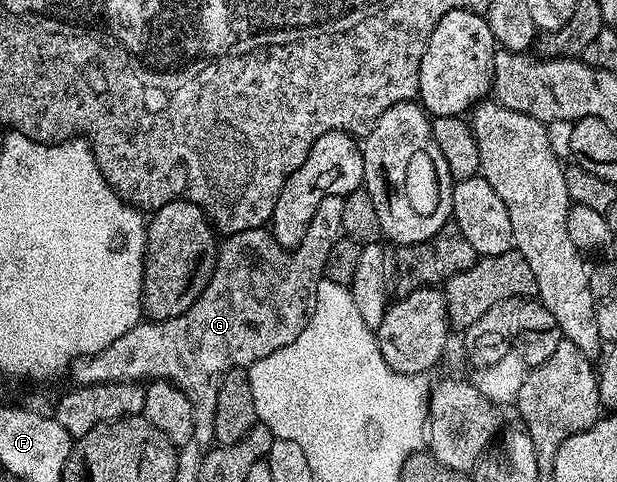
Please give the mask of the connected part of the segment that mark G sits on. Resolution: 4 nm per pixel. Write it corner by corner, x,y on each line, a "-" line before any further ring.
325,197
320,203
320,207
316,207
316,215
312,215
312,223
308,223
305,235
299,240
296,248
285,250
282,246
277,245
274,241
273,233
265,228
245,229
239,233
229,234
218,246
218,258
216,259
216,267
212,271
212,279
204,287
204,291
196,299
196,303
192,303
192,307
188,307
188,311
184,311
179,317
173,317
167,321
151,321
143,320
141,323
134,325
127,333
120,335
120,339
116,339
116,343
108,343
108,347
104,347
104,351
94,353
91,357
80,357
68,370
68,376
71,377
75,386
94,385
94,384
114,384
121,381
145,382
147,379
156,381
170,381
180,391
184,391
184,395
188,395
188,403
192,403
192,415
194,416
194,439
195,446
210,447
215,444
214,424
216,423
216,395
218,387
216,382
223,373
227,373
229,369
233,369
238,362
259,361
271,354
274,346
284,345
292,335
299,333
305,321
306,314
310,313
311,301
314,300
315,281
319,281
324,277
326,271
326,260
328,259
328,251
332,251
332,247
337,243
339,237
343,236
342,224
344,223
344,203
341,197

